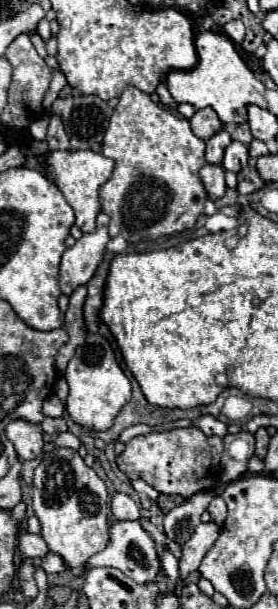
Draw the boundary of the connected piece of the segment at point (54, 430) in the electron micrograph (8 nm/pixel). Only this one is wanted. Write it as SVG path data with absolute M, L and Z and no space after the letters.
M44 417L44 421L42 421L40 425L42 425L44 433L48 433L48 435L58 435L58 433L64 433L64 431L68 429L68 427L66 427L66 421L64 421L62 417L58 417L58 419Z

